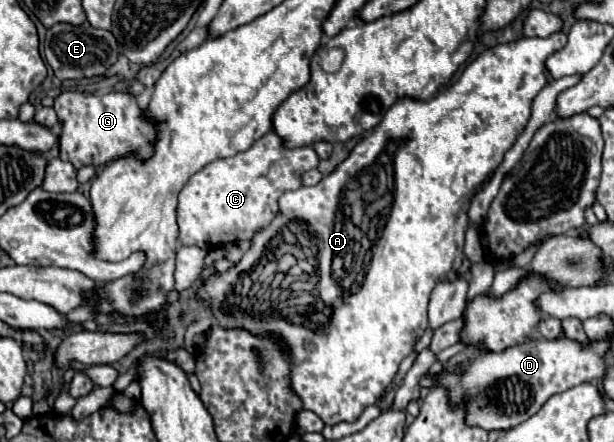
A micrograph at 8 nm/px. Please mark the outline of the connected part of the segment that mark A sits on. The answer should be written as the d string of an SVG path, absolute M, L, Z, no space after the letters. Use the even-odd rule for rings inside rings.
M563 31L553 33L547 39L519 39L505 45L495 45L487 51L483 51L475 61L471 61L461 77L449 85L445 91L441 91L431 101L415 101L415 99L401 99L397 101L383 117L379 127L373 129L371 135L367 135L353 151L351 155L329 175L323 177L321 183L313 187L299 187L295 191L287 191L279 199L279 215L271 221L271 225L253 237L253 247L247 251L247 255L237 263L237 267L229 269L223 275L211 275L205 279L205 283L197 289L199 297L209 301L209 309L219 325L231 329L251 329L251 333L279 333L283 341L287 341L287 353L291 353L293 371L291 371L291 385L295 393L301 397L303 407L317 413L325 425L335 425L341 421L357 421L359 415L369 407L375 405L385 389L393 383L401 361L415 349L417 339L425 333L429 327L427 321L427 303L433 287L443 281L453 281L457 277L457 269L463 261L463 243L465 243L465 231L469 225L467 207L471 203L471 197L475 191L493 175L493 171L503 161L505 151L513 145L517 135L527 125L527 119L531 115L531 101L533 97L547 85L547 75L543 69L545 59L563 49L567 43L567 35ZM281 261L289 261L289 269L281 269Z

